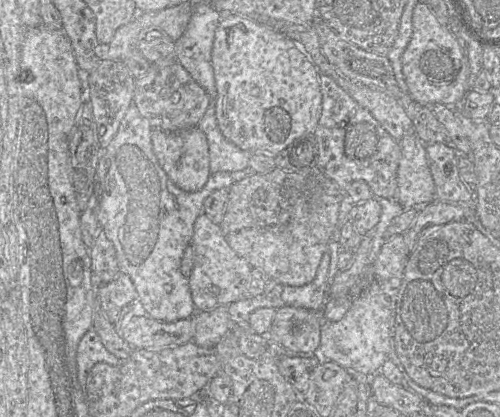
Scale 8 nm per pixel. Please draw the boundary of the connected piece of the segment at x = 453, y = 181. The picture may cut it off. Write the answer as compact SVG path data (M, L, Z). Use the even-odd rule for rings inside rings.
M435 143L426 145L426 152L437 200L475 206L474 190L466 186L458 174L458 151L448 144Z

